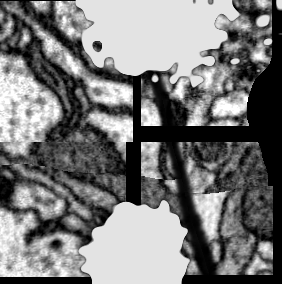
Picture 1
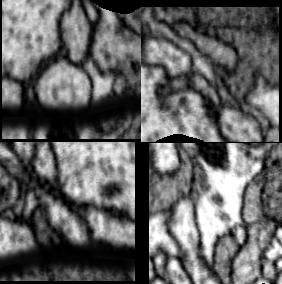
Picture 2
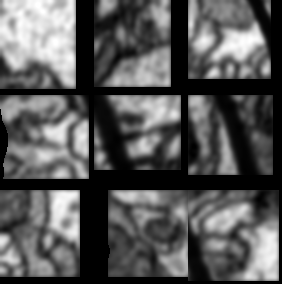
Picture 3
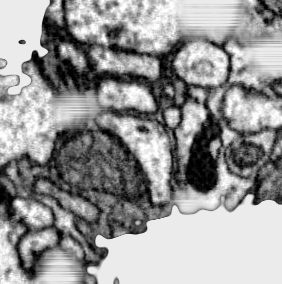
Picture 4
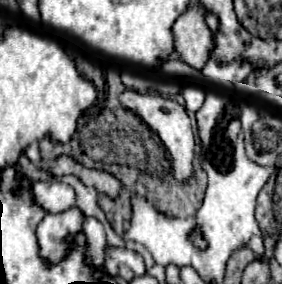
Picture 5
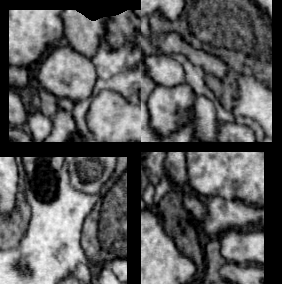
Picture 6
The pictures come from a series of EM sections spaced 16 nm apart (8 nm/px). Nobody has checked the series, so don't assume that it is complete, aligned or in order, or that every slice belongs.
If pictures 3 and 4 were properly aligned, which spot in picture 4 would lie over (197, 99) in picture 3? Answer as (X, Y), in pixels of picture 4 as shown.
(188, 123)

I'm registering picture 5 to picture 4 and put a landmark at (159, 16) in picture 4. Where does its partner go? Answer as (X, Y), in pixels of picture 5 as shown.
(136, 41)

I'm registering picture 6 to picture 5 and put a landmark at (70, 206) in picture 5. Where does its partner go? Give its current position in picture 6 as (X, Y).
(180, 82)

